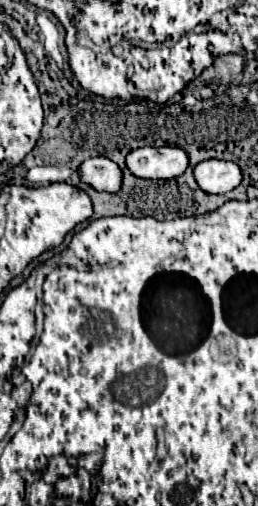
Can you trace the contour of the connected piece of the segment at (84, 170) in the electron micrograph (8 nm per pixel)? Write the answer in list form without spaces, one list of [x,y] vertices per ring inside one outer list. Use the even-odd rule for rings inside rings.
[[[98,156],[80,164],[80,180],[98,192],[118,192],[122,184],[122,172],[112,160]]]

